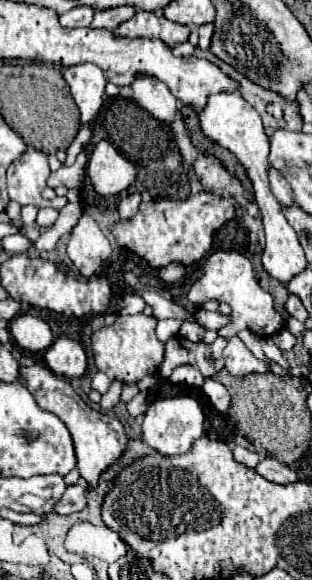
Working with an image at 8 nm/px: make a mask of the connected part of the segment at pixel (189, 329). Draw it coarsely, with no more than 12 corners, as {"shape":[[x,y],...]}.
{"shape":[[184,322],[180,336],[200,342],[206,330],[198,322]]}

